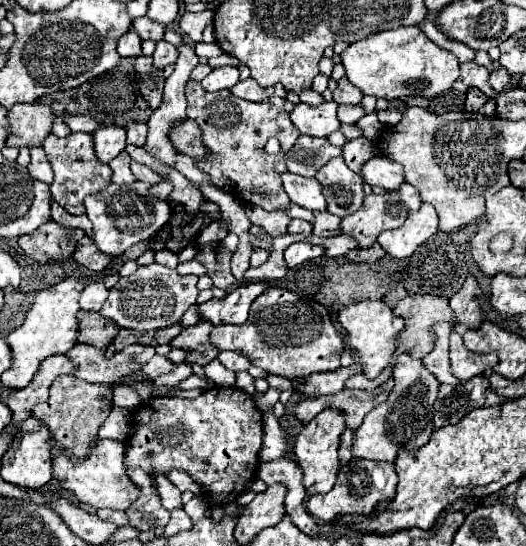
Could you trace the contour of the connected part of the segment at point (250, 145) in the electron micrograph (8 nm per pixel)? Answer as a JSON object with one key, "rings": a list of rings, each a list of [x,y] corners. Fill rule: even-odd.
{"rings":[[[188,81],[184,93],[188,99],[188,119],[200,125],[202,141],[214,155],[208,161],[196,161],[196,165],[212,177],[216,187],[222,189],[226,183],[232,185],[242,201],[258,205],[266,211],[284,209],[290,199],[282,189],[280,173],[286,171],[286,153],[300,135],[300,131],[290,121],[290,113],[284,111],[284,99],[270,97],[264,103],[250,103],[234,97],[228,89],[208,93],[198,81]],[[270,137],[280,141],[280,153],[270,155],[264,151],[264,145]]]}

